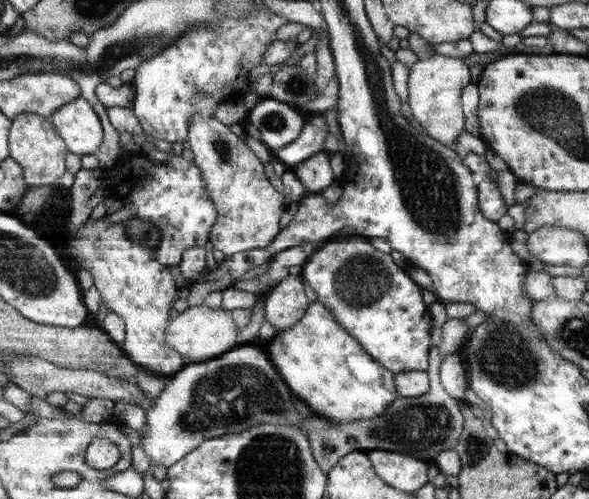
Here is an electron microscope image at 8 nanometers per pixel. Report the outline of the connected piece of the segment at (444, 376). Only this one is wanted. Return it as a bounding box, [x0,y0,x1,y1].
[439,351,469,403]

